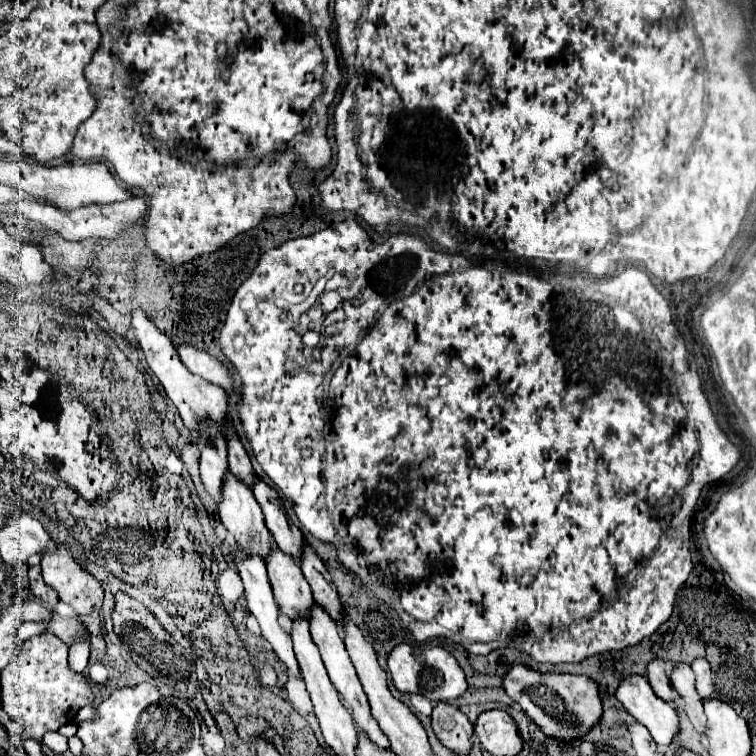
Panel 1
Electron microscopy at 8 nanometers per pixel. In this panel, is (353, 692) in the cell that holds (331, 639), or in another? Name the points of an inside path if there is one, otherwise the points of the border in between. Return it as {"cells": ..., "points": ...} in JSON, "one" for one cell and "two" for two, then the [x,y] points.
{"cells":"one","points":[[337,668]]}

